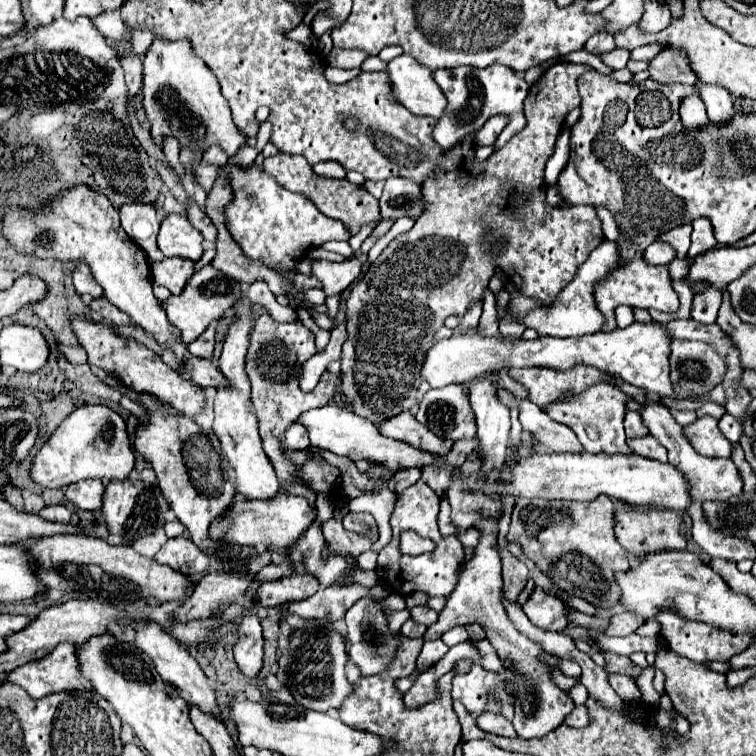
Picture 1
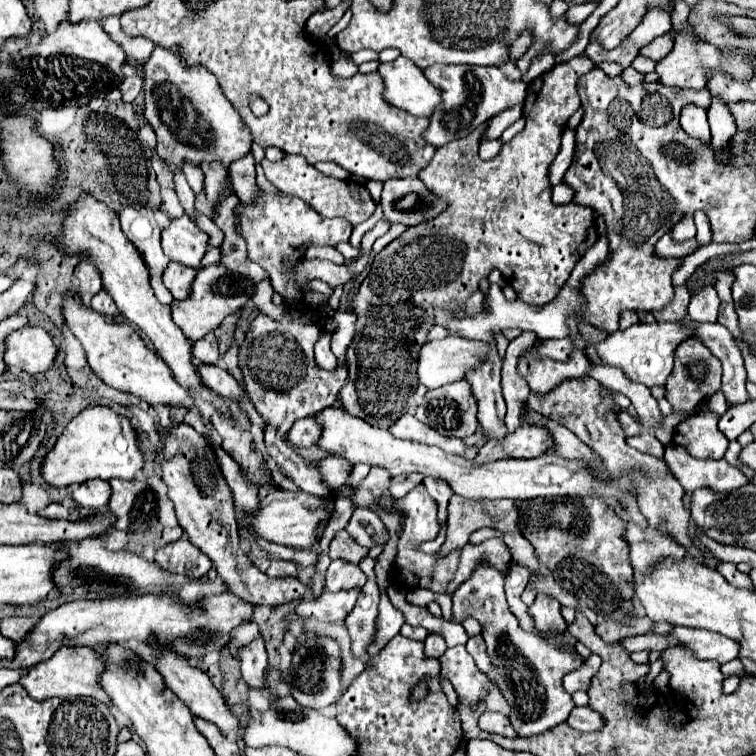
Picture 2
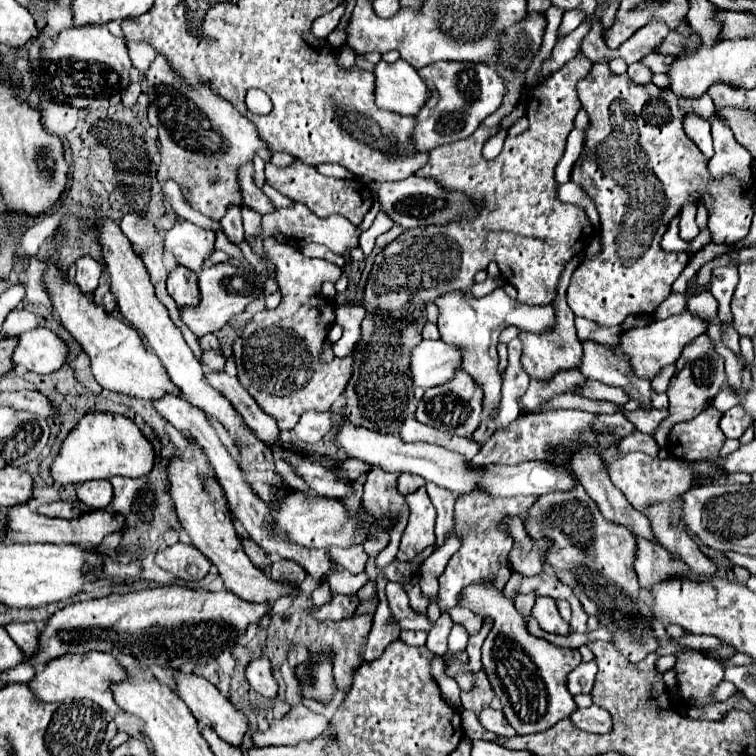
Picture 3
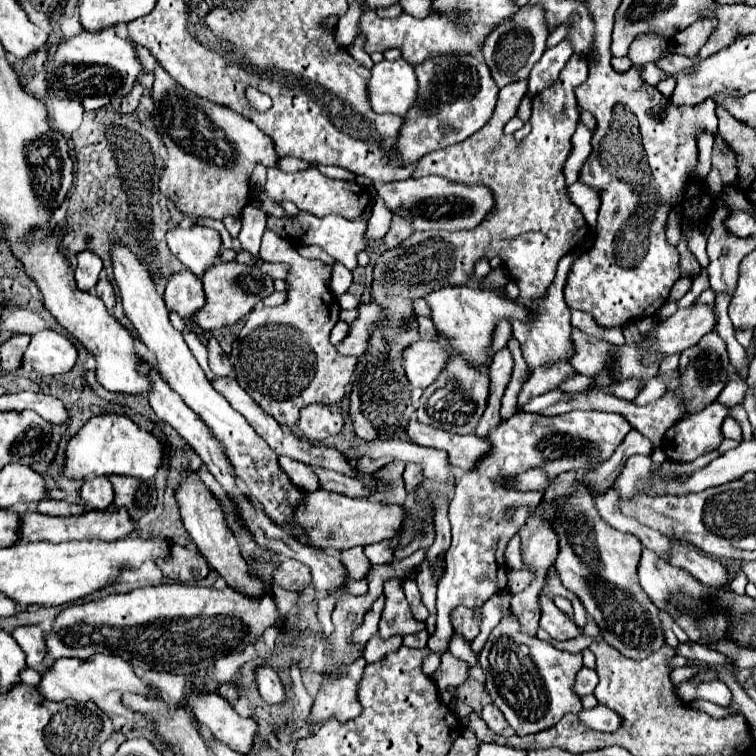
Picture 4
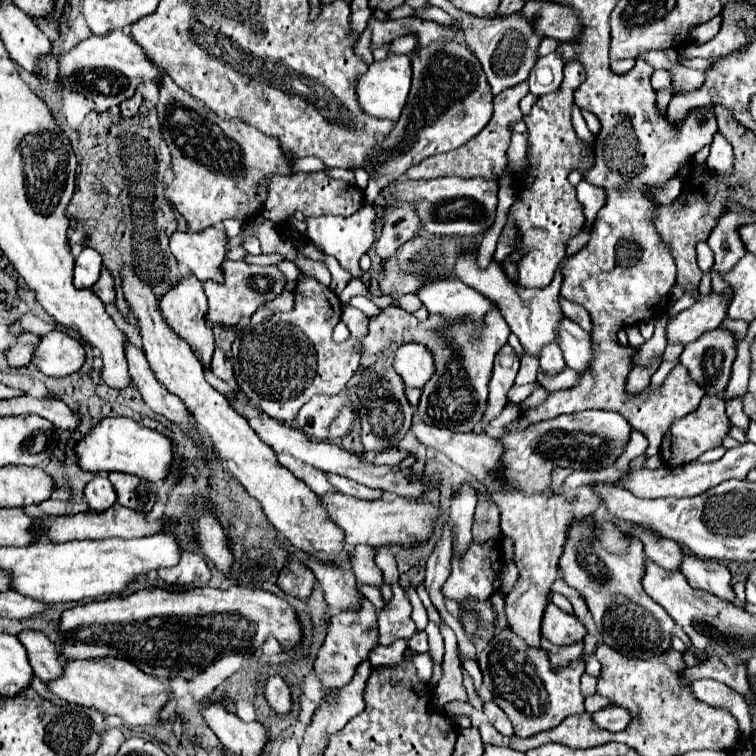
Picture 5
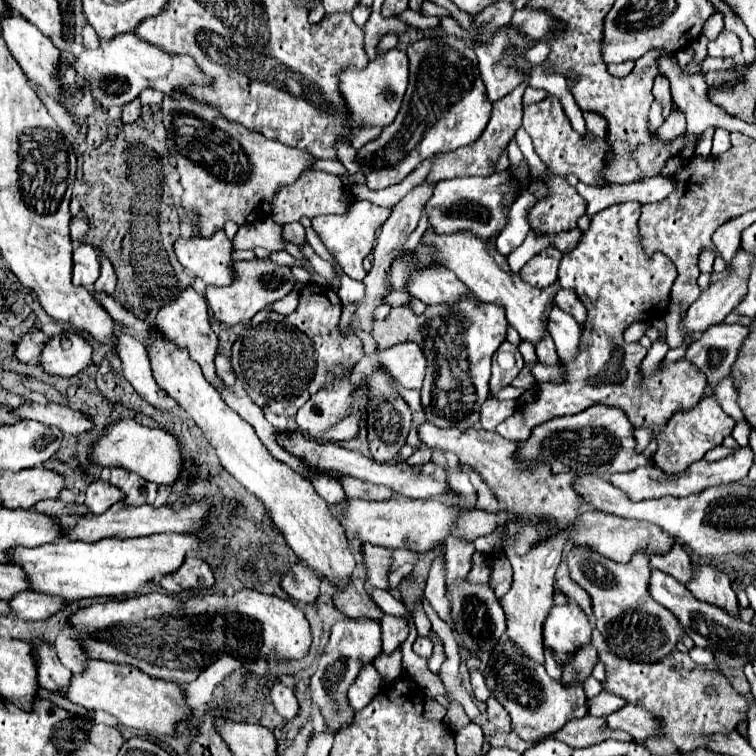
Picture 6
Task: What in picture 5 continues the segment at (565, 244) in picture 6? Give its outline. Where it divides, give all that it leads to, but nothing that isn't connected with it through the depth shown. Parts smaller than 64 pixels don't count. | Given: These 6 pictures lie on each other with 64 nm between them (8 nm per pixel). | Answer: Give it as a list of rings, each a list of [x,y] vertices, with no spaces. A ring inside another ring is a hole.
[[[584,230],[580,232],[580,236],[574,236],[570,242],[568,242],[568,252],[580,252],[580,248],[584,248],[590,240],[590,232]]]

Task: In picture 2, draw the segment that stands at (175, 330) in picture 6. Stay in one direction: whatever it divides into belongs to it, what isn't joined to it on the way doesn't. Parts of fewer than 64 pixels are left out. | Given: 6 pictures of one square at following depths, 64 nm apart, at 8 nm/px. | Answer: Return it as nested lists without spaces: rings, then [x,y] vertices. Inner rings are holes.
[[[170,262],[166,266],[166,270],[162,272],[162,282],[172,292],[174,298],[184,300],[184,298],[188,298],[190,284],[192,284],[194,276],[196,276],[196,270],[194,268],[184,266],[180,262]]]

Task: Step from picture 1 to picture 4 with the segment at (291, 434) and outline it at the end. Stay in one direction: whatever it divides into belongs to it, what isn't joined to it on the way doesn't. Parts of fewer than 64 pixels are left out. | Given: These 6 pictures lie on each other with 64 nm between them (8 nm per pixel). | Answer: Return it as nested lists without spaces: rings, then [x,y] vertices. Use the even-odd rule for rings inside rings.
[[[310,404],[300,412],[298,420],[298,432],[304,436],[308,442],[320,442],[328,436],[334,436],[342,428],[342,412],[336,404],[332,406],[320,406],[320,404]]]

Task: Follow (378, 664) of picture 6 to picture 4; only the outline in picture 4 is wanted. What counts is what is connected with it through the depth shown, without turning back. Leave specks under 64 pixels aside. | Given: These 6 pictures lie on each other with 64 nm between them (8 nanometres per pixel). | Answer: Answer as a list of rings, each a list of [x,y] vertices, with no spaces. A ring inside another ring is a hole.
[[[374,634],[374,636],[368,640],[366,648],[364,648],[364,658],[366,658],[366,662],[382,660],[388,652],[396,650],[400,644],[402,644],[402,638],[400,638],[400,636],[380,638],[380,634]]]

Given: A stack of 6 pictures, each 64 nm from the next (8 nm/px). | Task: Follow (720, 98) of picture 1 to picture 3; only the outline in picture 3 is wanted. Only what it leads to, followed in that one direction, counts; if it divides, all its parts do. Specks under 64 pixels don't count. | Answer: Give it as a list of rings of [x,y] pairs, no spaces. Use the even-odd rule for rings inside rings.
[[[710,116],[712,138],[714,138],[714,156],[710,158],[710,174],[718,178],[722,174],[742,176],[746,182],[752,178],[752,156],[740,144],[736,144],[732,128],[728,128],[724,116]]]

